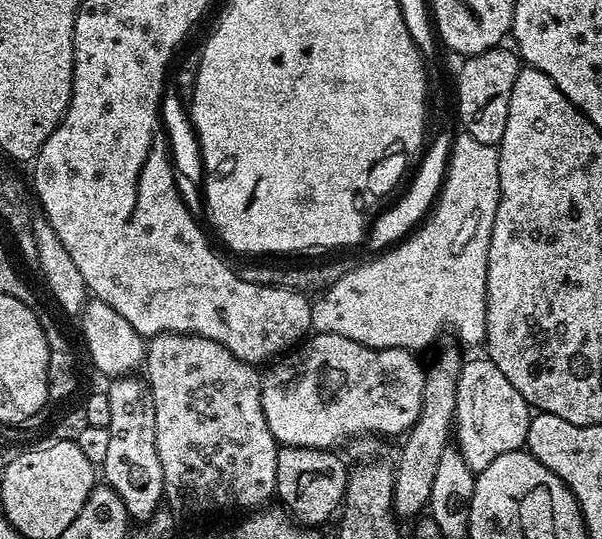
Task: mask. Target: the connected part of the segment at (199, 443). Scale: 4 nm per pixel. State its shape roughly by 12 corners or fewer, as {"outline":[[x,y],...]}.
{"outline":[[153,335],[163,502],[255,513],[276,493],[261,372]]}

